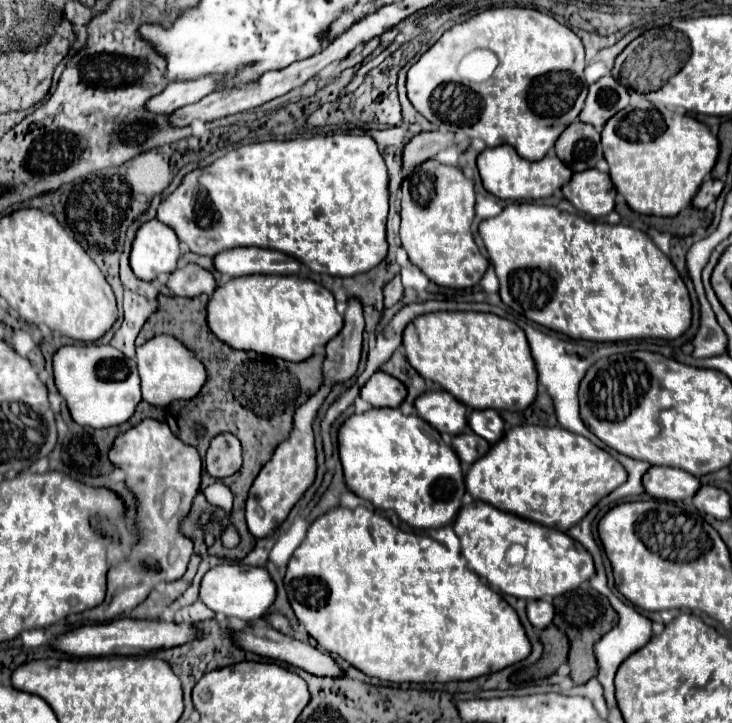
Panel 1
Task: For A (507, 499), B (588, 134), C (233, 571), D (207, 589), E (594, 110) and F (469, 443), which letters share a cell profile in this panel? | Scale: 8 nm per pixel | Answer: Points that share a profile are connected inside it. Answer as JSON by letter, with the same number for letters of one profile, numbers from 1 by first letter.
{"A":1,"B":2,"C":3,"D":3,"E":4,"F":5}

